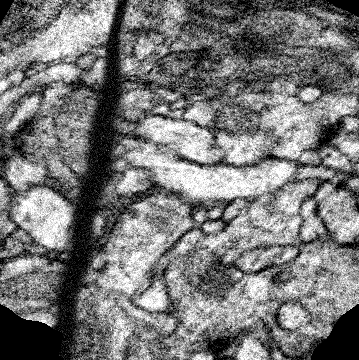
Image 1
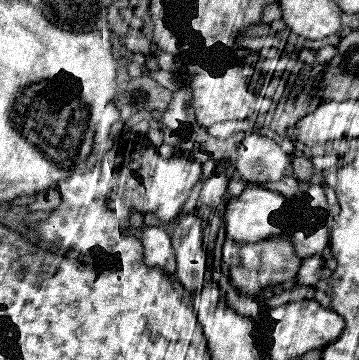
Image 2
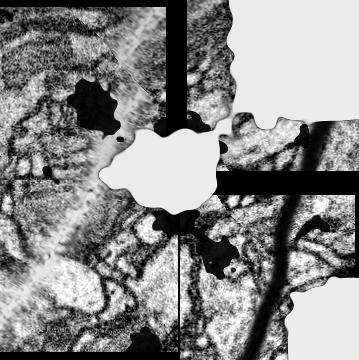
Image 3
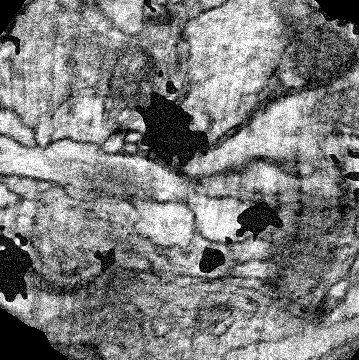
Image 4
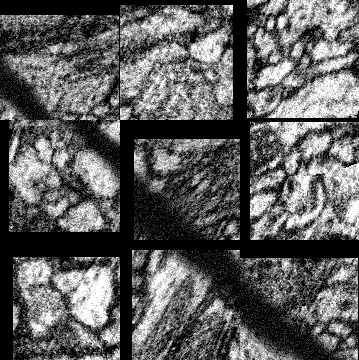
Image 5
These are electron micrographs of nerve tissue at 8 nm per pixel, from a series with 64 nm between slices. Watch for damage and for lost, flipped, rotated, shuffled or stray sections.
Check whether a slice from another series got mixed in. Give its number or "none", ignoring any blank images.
2

